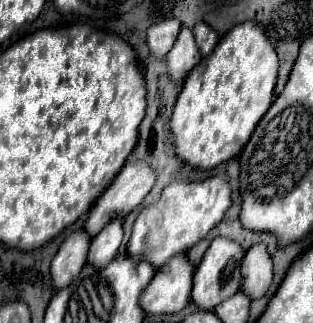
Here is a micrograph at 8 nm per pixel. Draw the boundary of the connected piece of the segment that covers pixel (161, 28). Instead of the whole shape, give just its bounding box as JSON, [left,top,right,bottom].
[147,17,181,59]

